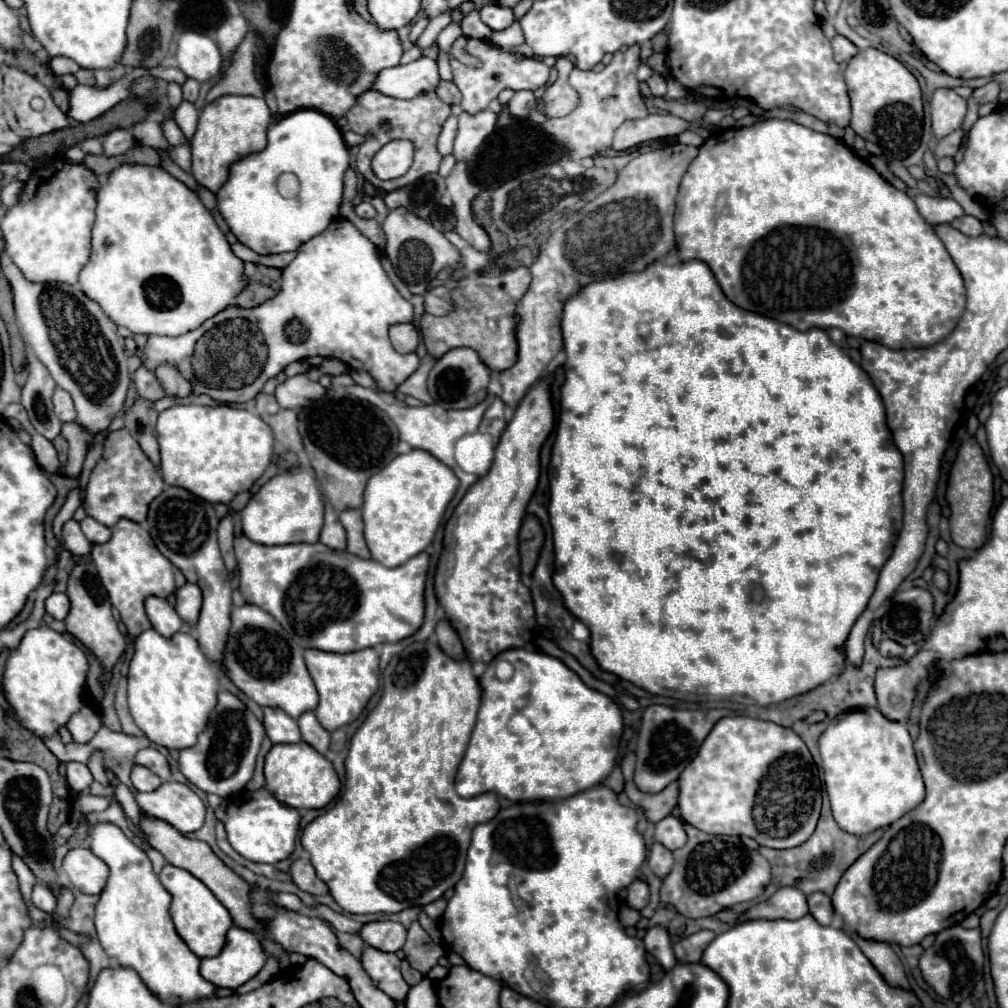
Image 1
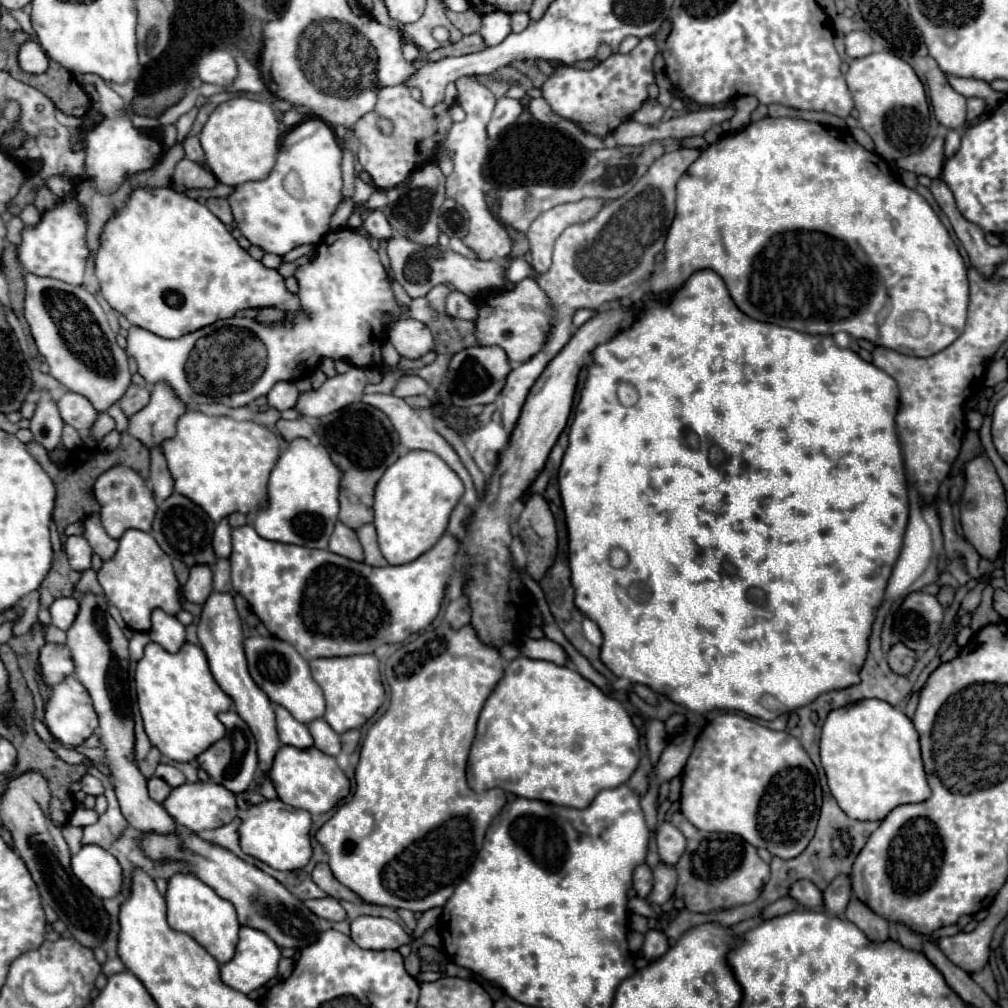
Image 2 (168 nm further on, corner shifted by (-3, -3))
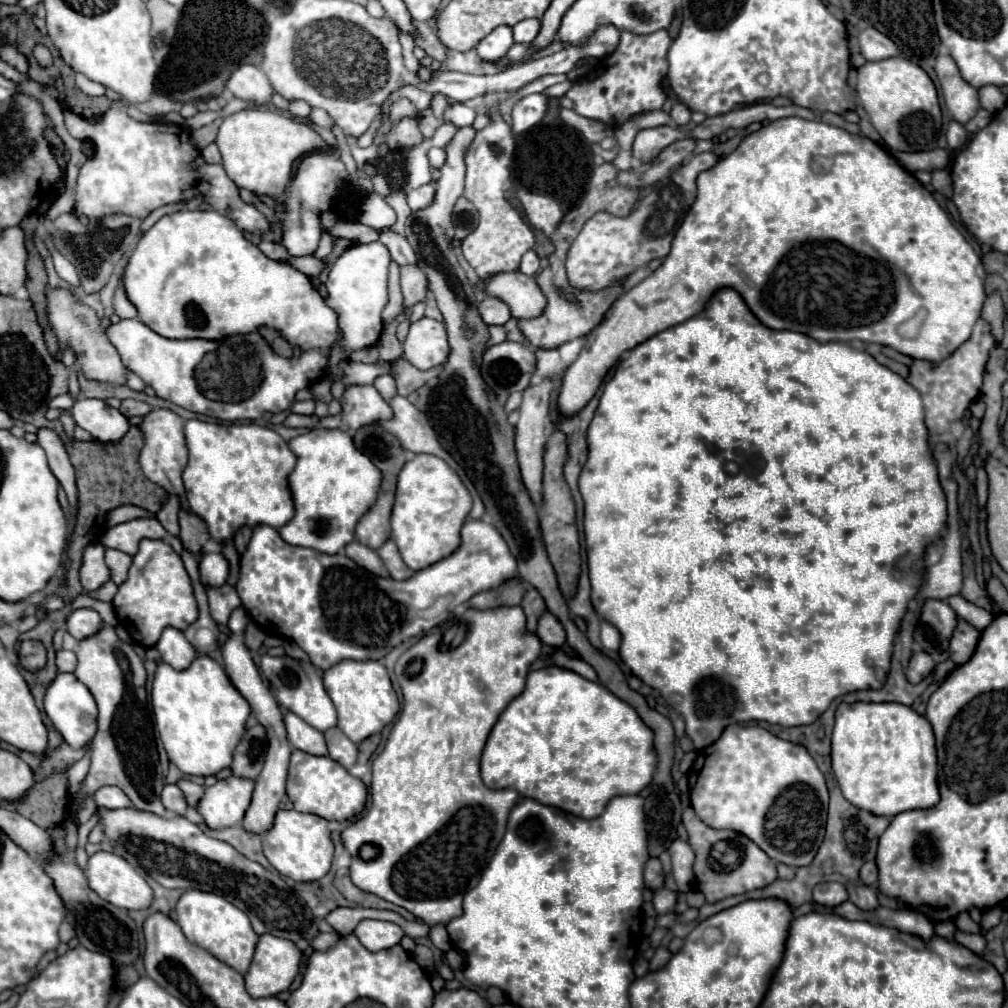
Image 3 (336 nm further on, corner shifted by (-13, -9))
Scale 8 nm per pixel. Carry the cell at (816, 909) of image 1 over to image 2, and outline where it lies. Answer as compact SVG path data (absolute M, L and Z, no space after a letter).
M838 876L824 892L824 902L822 908L832 914L832 916L842 916L842 912L846 910L848 902L850 902L850 878L848 876Z

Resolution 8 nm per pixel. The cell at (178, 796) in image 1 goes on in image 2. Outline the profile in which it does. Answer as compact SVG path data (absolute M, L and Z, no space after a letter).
M212 782L206 784L182 784L170 790L168 798L162 802L164 810L176 820L178 826L184 826L192 832L208 830L208 828L218 828L222 824L228 824L236 814L236 796L230 790L224 790L224 786L212 786Z

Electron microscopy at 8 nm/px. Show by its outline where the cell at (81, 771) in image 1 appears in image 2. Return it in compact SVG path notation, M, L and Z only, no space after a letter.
M86 774L82 780L80 780L80 786L82 786L82 792L84 794L92 794L92 796L100 796L102 794L102 784L98 778L94 778L92 774Z

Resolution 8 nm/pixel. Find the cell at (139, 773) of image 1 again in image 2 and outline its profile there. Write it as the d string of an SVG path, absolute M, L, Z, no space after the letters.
M150 778L148 780L148 794L152 800L156 802L162 802L170 792L170 786L162 780L162 778Z

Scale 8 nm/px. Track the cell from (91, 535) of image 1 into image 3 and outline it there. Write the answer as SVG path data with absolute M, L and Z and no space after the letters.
M108 548L106 550L106 564L110 568L110 574L112 574L112 582L116 586L120 586L126 578L128 578L128 568L132 564L132 556L120 552L120 550L112 550Z

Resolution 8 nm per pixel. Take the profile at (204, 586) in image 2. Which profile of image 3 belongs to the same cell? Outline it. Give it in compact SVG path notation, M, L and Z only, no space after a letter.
M208 552L200 558L200 580L206 586L222 586L228 578L230 564L222 552Z

